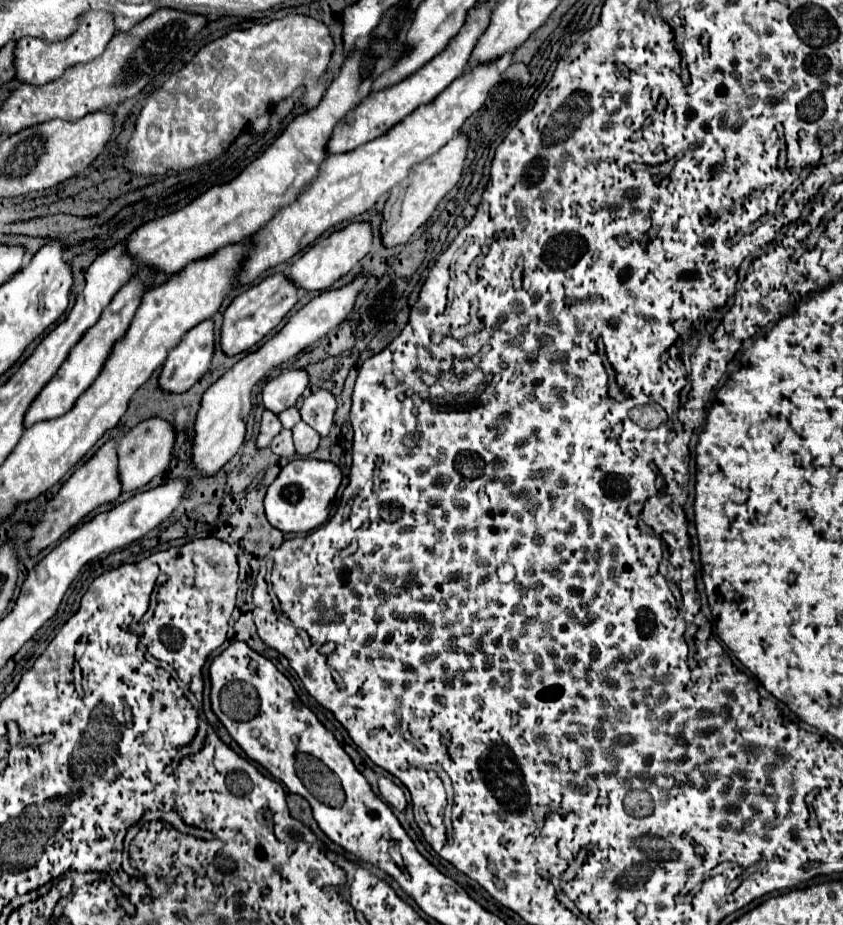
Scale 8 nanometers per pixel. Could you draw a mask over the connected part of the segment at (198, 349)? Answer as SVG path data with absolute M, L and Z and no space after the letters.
M203 320L191 328L183 340L169 352L159 386L165 392L189 390L211 366L215 356L215 322Z

